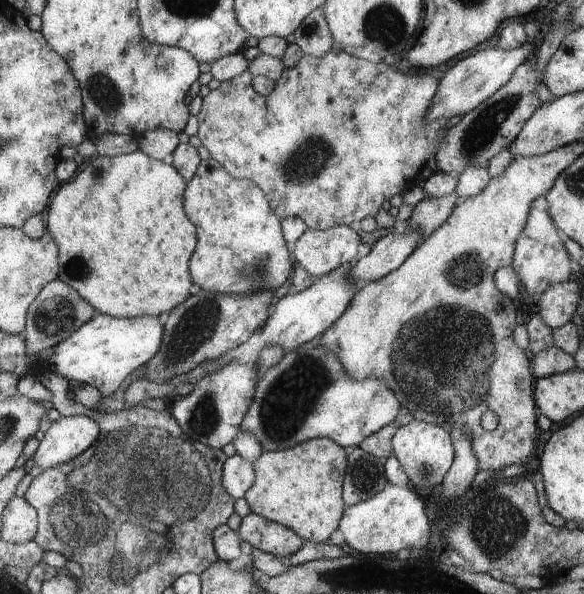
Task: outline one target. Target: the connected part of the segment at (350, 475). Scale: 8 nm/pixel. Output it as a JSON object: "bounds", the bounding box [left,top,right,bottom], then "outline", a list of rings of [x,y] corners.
{"bounds":[343,447,389,507],"outline":[[[359,447],[349,452],[343,481],[343,499],[347,507],[363,503],[385,489],[389,481],[385,479],[381,461],[373,455],[367,455]]]}

